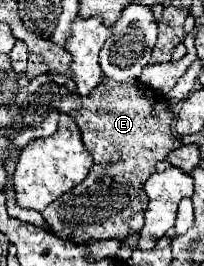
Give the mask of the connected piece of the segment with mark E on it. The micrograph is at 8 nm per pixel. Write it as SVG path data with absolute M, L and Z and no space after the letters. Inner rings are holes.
M103 79L87 97L71 95L65 87L61 89L59 113L69 115L77 123L95 165L83 183L43 211L43 217L57 237L63 241L123 239L127 233L141 231L143 213L147 209L147 193L143 191L143 185L151 173L155 173L155 163L163 161L169 151L179 147L179 139L171 125L173 111L165 103L161 93L145 87L141 81L117 83ZM105 191L111 193L109 197L117 193L111 207L99 205Z

